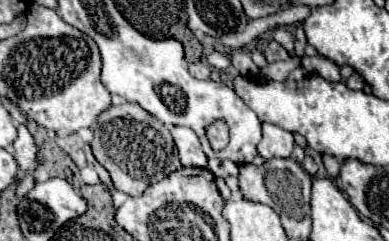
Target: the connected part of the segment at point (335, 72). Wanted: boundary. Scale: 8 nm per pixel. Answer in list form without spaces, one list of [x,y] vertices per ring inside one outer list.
[[[302,56],[300,58],[300,66],[308,72],[308,74],[318,74],[328,82],[342,82],[340,70],[334,62],[318,56],[318,58],[310,58],[310,56]]]

